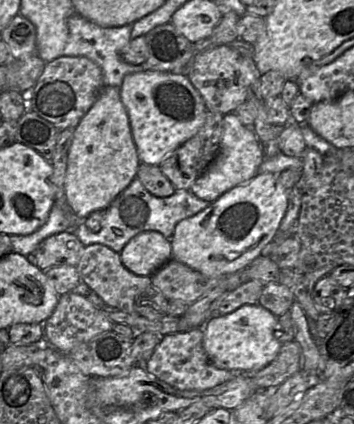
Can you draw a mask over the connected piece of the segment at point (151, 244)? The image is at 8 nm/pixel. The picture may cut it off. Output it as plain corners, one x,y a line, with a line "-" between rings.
154,230
143,231
131,238
119,254
130,272
151,276
172,258
170,239

